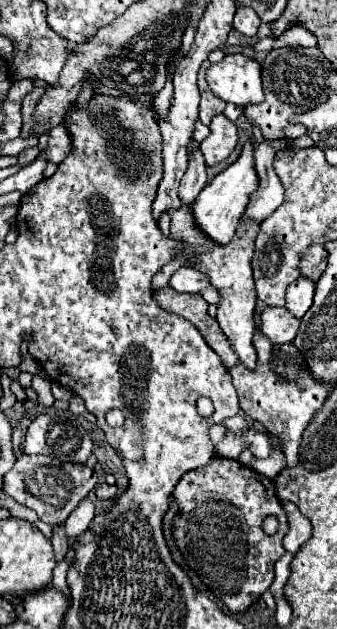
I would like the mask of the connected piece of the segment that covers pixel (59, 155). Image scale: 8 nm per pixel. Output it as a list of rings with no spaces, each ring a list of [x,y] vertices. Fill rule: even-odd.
[[[59,124],[55,128],[51,128],[49,132],[49,144],[47,144],[47,158],[49,162],[61,164],[61,160],[65,160],[65,156],[69,156],[71,152],[71,136],[69,130],[65,128],[65,124]]]

